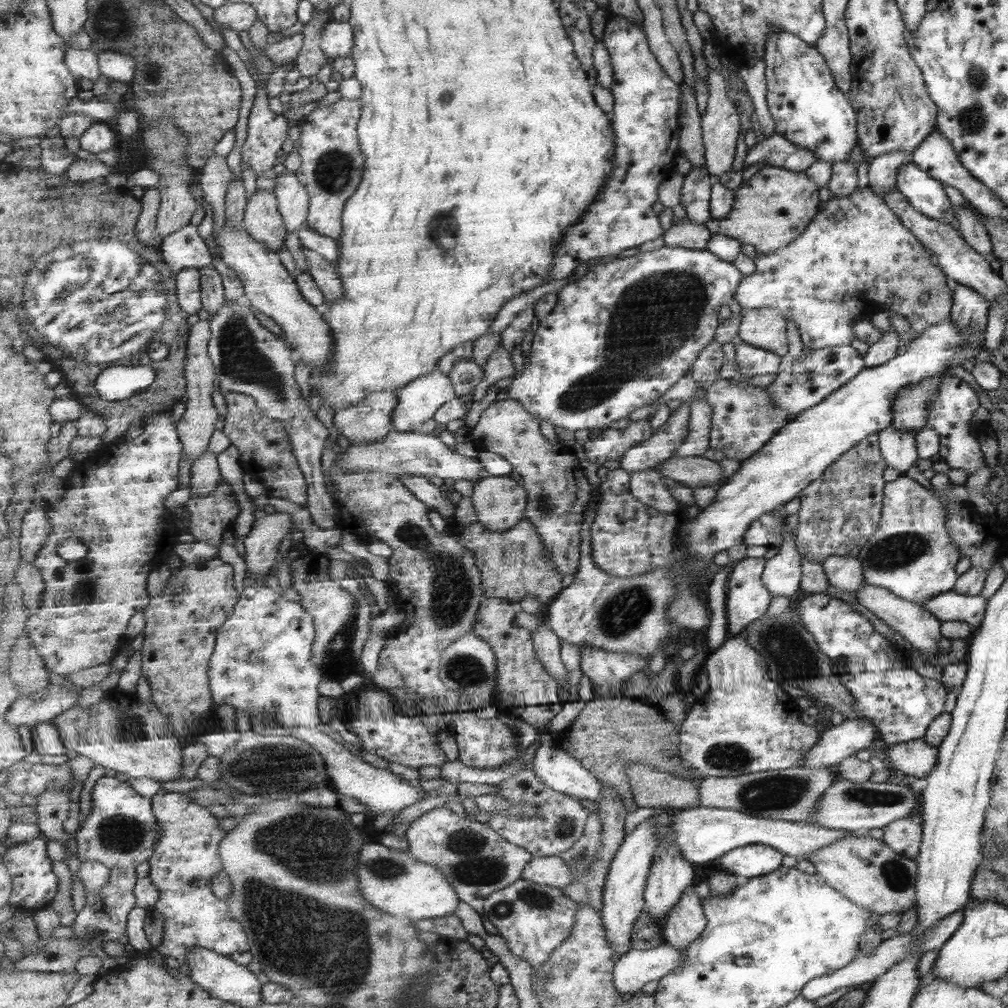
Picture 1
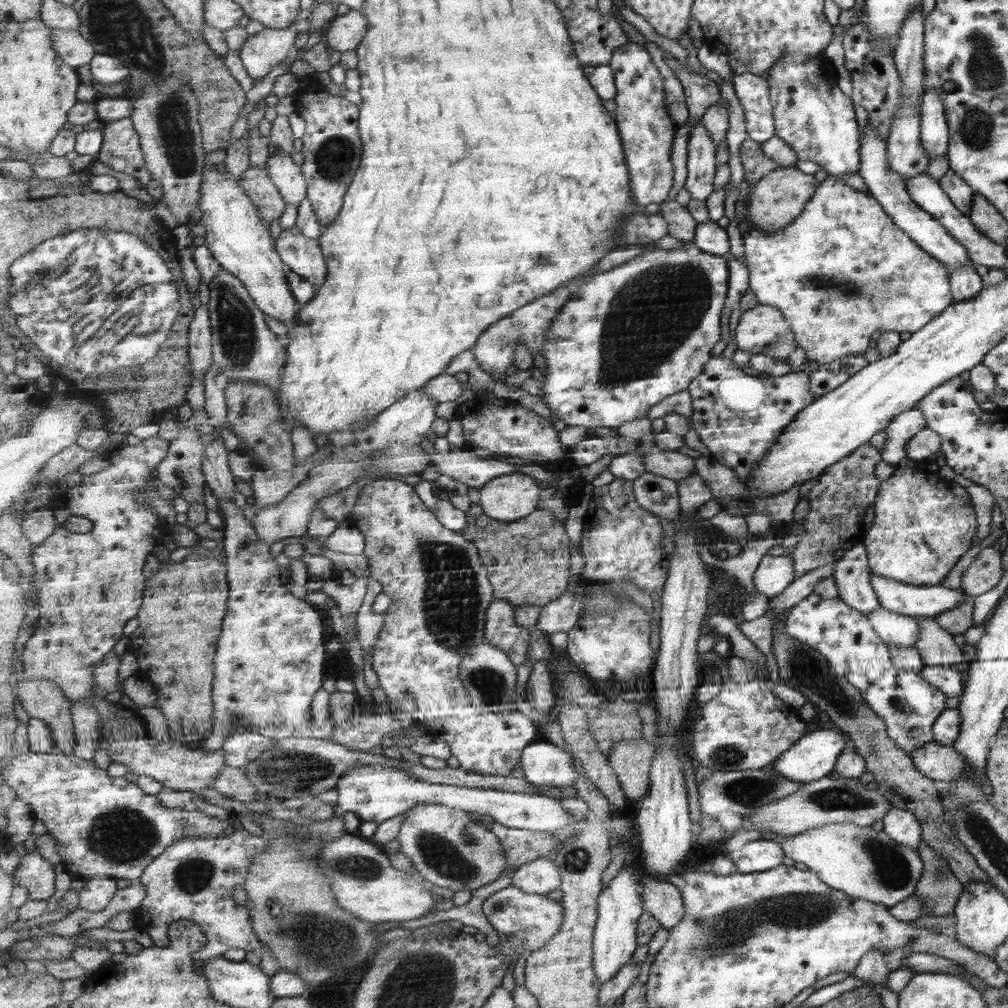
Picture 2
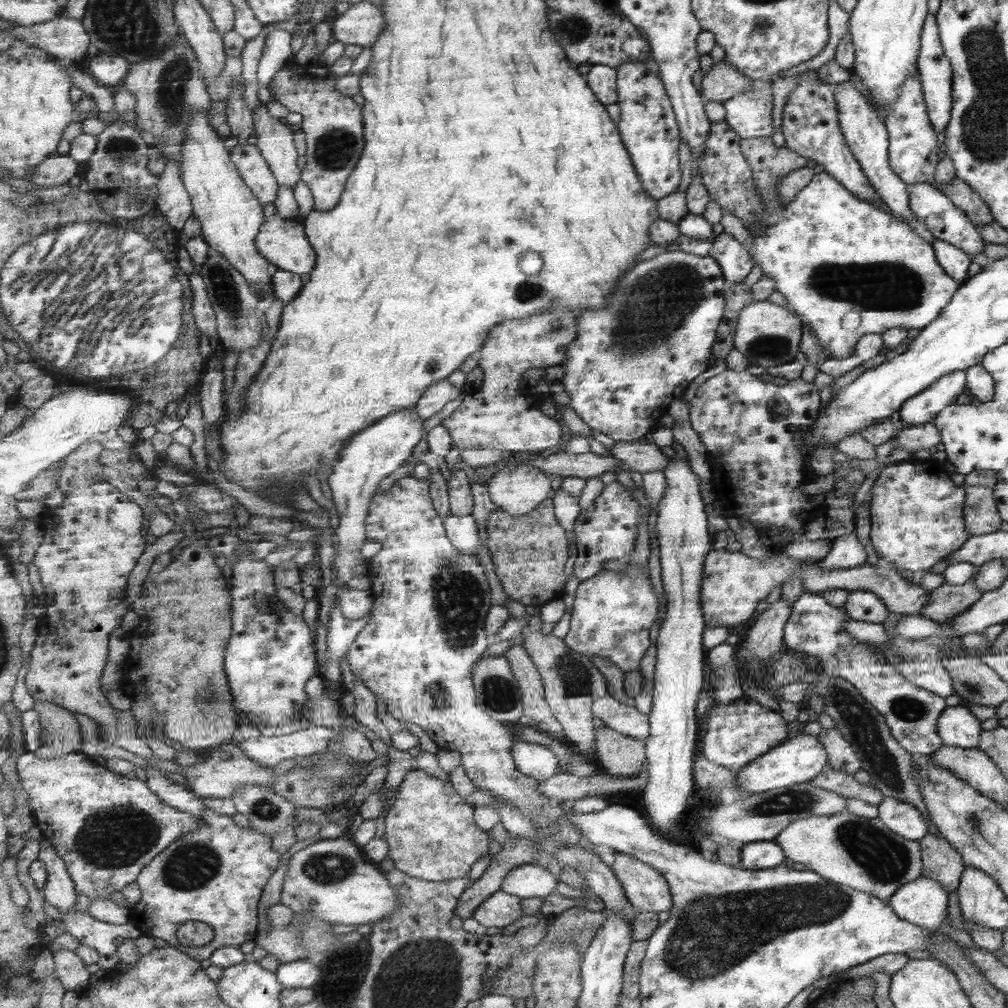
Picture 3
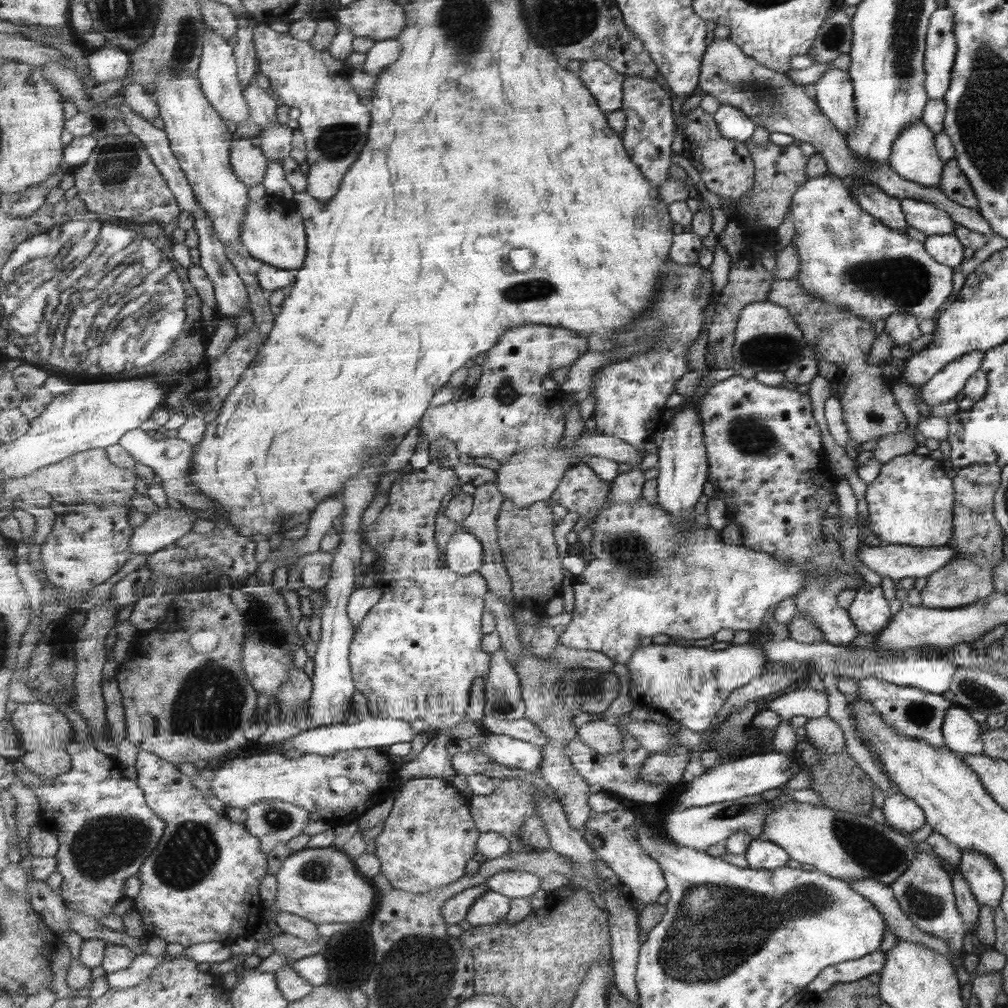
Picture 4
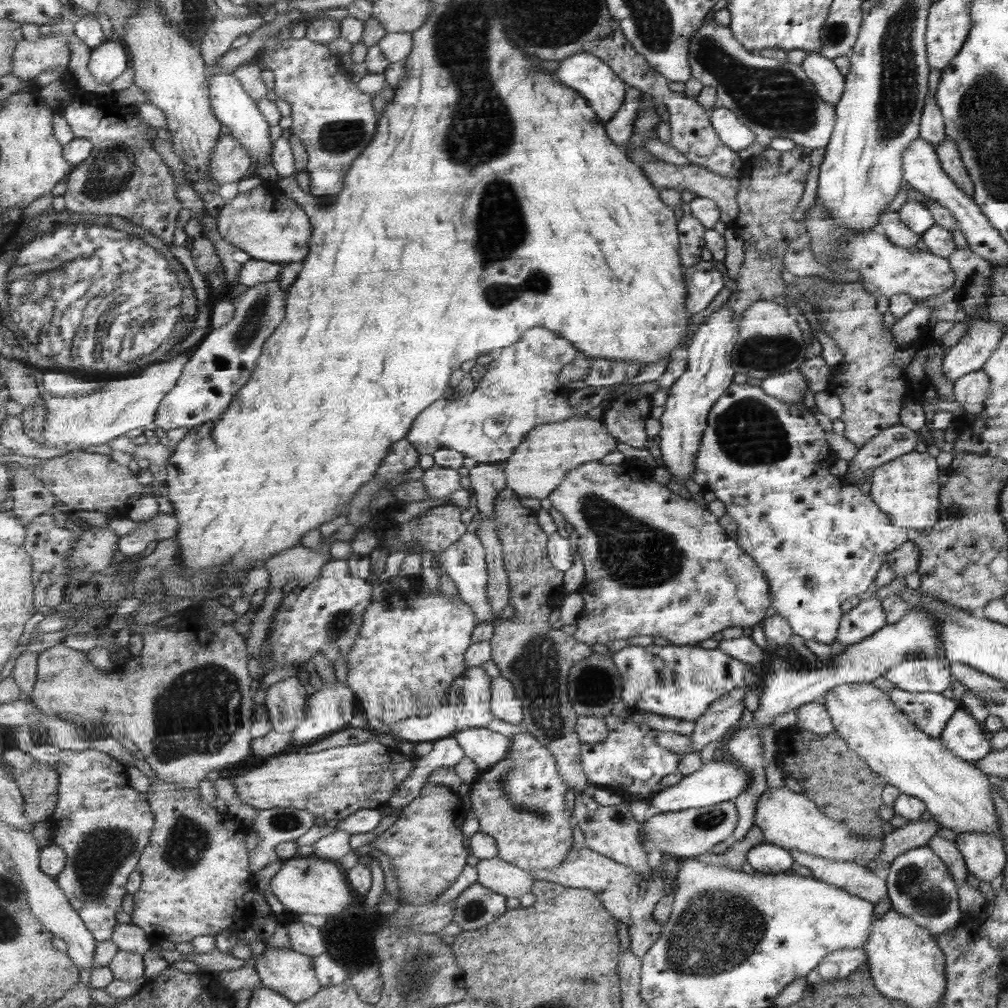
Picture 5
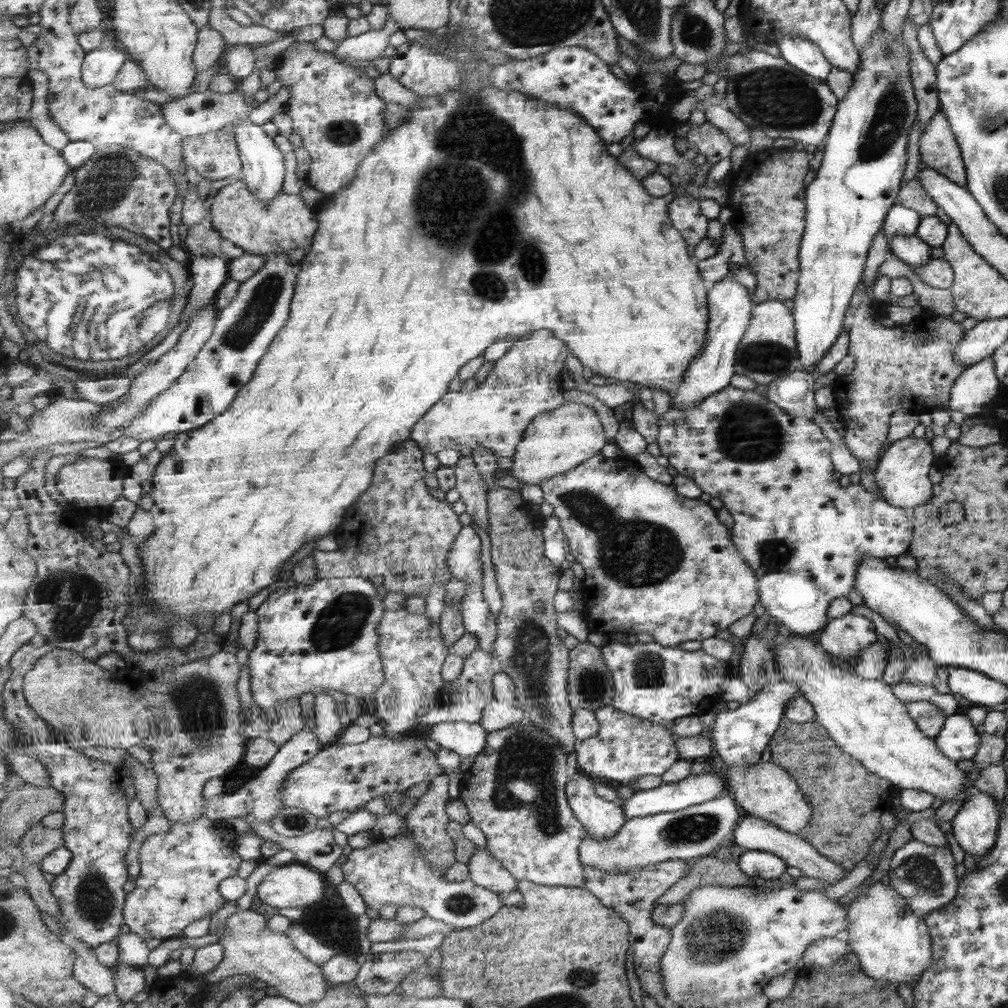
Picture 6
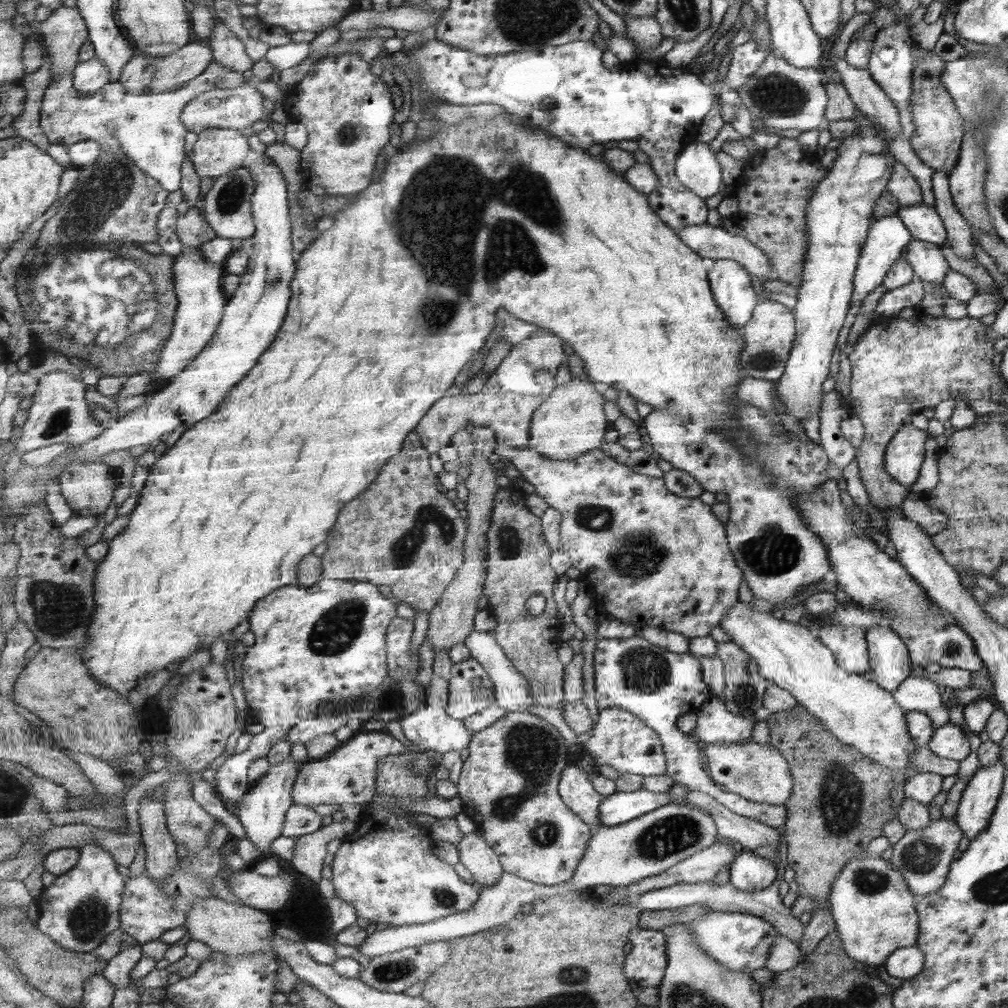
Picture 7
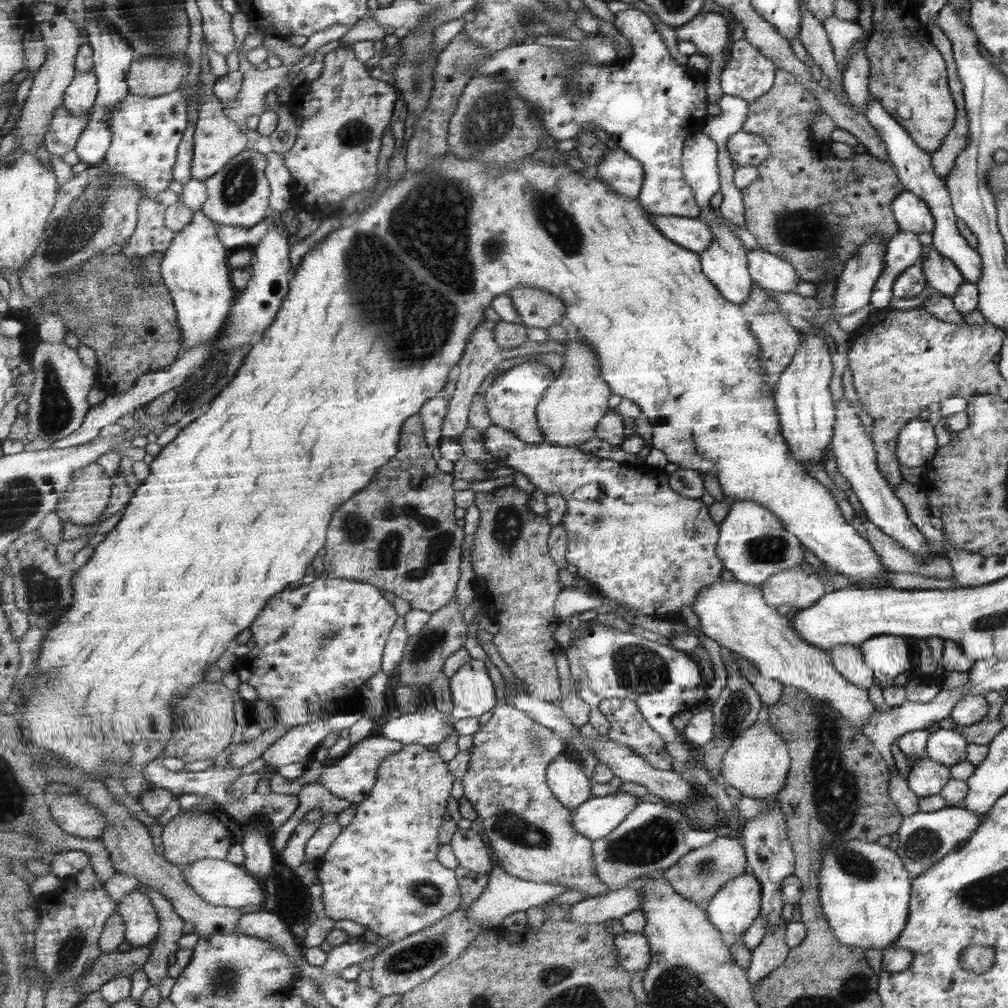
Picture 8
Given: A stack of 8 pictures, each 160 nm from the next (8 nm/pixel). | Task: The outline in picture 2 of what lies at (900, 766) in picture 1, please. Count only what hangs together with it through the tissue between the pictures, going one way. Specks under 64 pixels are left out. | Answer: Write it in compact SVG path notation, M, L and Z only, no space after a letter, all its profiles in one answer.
M933 741L907 754L922 775L945 784L956 782L968 770L968 764L953 747Z

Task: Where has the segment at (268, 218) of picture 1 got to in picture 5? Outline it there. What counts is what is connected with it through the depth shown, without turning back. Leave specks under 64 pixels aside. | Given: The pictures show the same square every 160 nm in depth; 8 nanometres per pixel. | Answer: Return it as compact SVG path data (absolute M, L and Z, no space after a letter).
M227 130L220 134L208 165L209 175L219 185L227 182L237 183L254 174L254 164L247 149Z

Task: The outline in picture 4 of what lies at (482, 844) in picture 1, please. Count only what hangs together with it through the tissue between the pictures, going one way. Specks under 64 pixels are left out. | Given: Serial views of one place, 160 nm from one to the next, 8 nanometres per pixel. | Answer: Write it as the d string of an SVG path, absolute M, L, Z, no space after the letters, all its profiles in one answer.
M415 778L403 785L383 831L374 838L375 855L380 858L382 873L394 888L425 896L437 888L461 881L469 860L478 851L477 843L482 833L473 818L471 804L469 797L443 778Z

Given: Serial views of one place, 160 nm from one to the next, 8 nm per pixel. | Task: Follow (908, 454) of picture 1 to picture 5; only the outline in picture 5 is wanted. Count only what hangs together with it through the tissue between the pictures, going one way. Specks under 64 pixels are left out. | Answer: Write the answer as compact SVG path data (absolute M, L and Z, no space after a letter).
M975 320L975 322L971 323L958 343L949 347L948 351L944 354L942 372L945 378L953 382L966 372L982 370L984 362L994 350L997 350L1004 331L1004 324L1001 323L983 320Z

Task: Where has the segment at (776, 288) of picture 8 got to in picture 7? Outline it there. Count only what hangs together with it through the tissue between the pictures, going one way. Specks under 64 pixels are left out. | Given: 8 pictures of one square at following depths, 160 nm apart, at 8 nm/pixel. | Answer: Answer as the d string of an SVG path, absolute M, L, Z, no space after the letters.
M708 222L698 225L685 225L678 228L677 231L681 240L689 248L697 251L697 254L703 256L710 263L721 259L733 259L740 262L753 276L756 276L761 281L777 278L770 256L766 252L763 252L762 248L755 246L744 235L731 234L723 227L711 226Z

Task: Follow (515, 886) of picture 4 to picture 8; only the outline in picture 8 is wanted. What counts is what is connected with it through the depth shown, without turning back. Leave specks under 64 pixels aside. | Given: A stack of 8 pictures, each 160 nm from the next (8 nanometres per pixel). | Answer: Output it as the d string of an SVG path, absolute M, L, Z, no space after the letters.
M459 828L450 843L461 867L478 873L489 873L493 868L489 847L478 832Z

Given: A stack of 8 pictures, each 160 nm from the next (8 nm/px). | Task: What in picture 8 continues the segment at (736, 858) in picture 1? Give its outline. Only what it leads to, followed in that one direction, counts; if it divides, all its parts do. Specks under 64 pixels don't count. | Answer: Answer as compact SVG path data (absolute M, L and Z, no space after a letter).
M752 871L729 881L705 911L711 923L729 940L745 934L762 912L761 883Z

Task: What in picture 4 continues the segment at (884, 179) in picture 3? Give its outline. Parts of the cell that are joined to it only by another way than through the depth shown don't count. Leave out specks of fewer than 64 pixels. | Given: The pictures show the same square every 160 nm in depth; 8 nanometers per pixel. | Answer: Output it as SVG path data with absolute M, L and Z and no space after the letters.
M831 67L810 85L816 106L845 136L855 124L852 81L846 71Z

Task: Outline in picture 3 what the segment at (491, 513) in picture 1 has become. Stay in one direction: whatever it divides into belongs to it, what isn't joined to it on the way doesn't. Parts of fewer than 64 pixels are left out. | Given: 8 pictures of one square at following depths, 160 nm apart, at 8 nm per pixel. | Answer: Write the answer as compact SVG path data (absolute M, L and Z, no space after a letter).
M512 466L487 483L492 499L506 513L529 514L554 495L551 478L533 466Z

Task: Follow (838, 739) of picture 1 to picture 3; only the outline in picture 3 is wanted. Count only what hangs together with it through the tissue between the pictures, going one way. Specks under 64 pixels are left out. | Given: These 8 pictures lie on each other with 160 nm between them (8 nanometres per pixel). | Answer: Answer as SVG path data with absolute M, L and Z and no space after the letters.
M802 733L790 738L770 750L767 754L760 756L756 761L745 765L738 773L738 786L744 794L761 794L769 789L787 788L796 785L821 773L826 762L824 747L820 745L815 735Z

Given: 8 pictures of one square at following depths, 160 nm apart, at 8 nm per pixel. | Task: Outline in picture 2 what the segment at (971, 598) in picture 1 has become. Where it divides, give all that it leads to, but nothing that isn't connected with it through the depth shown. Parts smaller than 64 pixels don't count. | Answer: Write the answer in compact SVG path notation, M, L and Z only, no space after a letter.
M871 572L869 582L881 607L893 614L913 618L935 618L955 606L962 597L960 588L947 589L940 584L915 586Z

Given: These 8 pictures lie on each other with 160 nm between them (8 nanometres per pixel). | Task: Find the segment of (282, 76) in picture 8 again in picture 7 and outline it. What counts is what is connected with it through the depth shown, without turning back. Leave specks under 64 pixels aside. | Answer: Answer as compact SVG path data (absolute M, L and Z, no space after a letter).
M249 78L249 83L232 89L213 89L189 101L182 114L182 121L195 134L203 132L207 127L243 130L253 127L261 120L273 124L273 118L266 115L265 96L255 88L255 81Z

